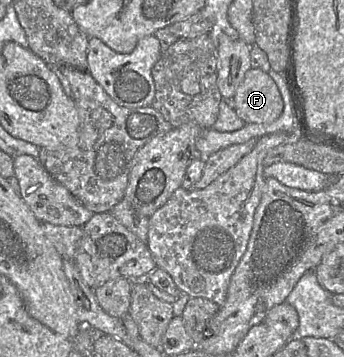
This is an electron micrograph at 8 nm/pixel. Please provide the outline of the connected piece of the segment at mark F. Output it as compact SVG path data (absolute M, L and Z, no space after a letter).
M250 68L233 96L233 109L246 123L270 124L282 114L284 101L268 73Z

